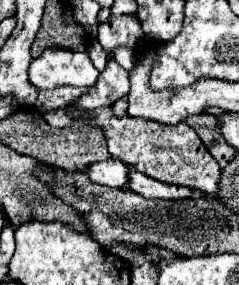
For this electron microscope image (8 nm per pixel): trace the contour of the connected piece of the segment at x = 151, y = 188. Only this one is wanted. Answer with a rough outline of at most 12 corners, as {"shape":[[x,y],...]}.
{"shape":[[129,167],[131,191],[149,199],[189,199],[193,191],[163,185]]}

